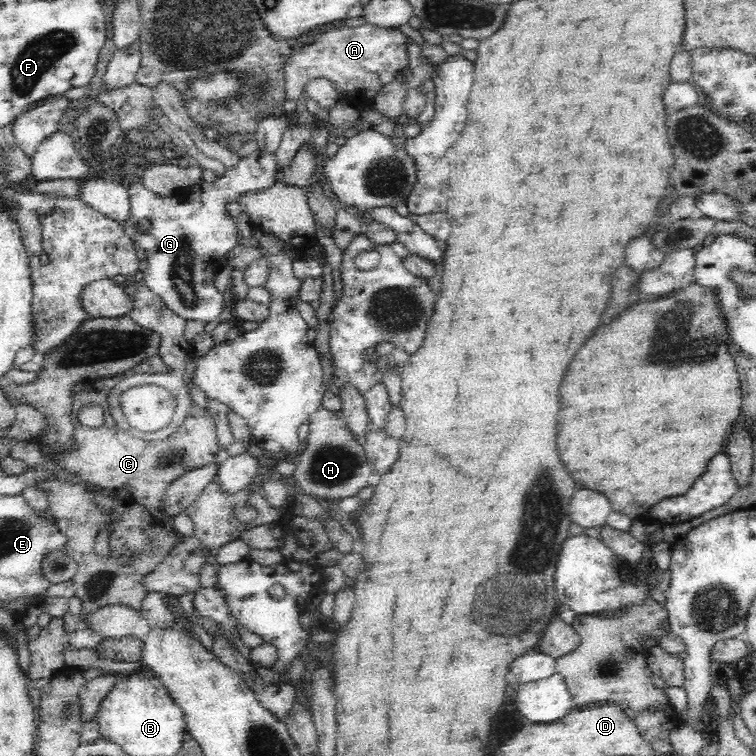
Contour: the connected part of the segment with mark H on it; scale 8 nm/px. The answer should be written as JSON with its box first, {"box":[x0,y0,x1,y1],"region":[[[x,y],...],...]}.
{"box":[293,405,374,501],"region":[[[322,405],[309,416],[308,426],[310,434],[306,439],[306,448],[296,458],[296,470],[293,474],[300,490],[321,501],[354,497],[368,484],[368,478],[374,473],[373,467],[367,461],[363,443],[347,428],[341,412],[328,410]]]}

